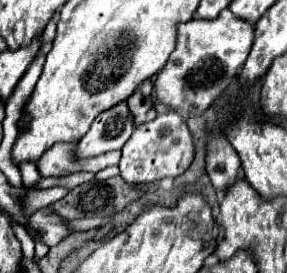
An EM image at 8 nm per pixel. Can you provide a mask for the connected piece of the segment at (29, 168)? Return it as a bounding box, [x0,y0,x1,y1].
[17,161,39,189]

